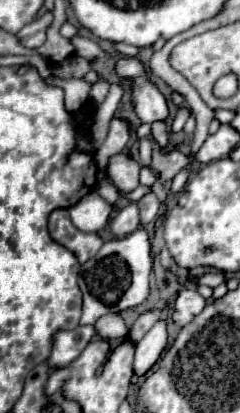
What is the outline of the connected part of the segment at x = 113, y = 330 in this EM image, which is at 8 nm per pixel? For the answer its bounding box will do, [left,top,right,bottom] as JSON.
[95,314,127,340]

